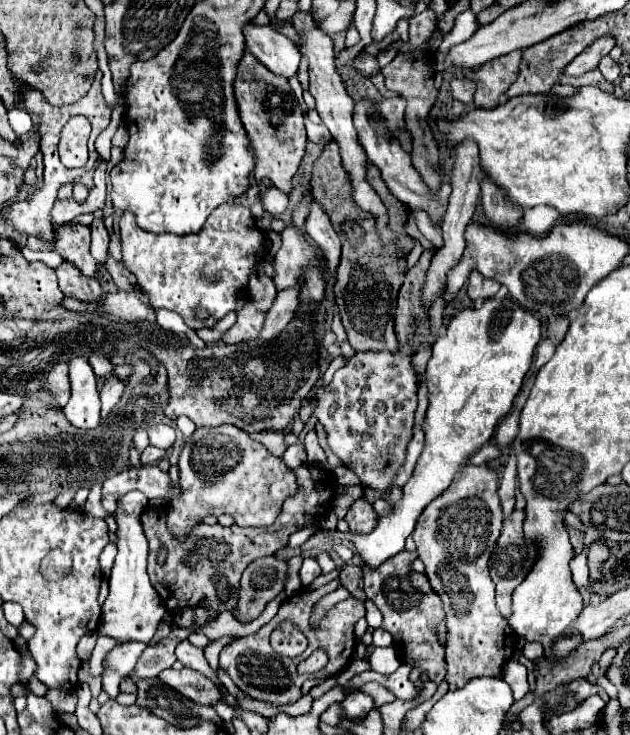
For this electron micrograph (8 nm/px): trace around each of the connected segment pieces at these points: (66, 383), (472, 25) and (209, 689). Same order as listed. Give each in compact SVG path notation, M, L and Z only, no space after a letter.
M58 364L48 372L48 388L54 394L56 406L66 406L70 398L70 378L68 378L68 364Z
M466 10L464 14L460 14L460 16L456 18L456 24L454 24L452 32L442 38L442 44L440 44L438 50L440 50L442 54L446 54L452 46L456 46L456 44L468 40L478 28L480 28L480 24L478 24L476 14L472 14L470 10Z
M174 668L162 670L162 674L158 674L158 680L198 704L208 706L210 702L216 702L222 698L218 686L210 678L206 678L204 674L192 668L182 668L180 672Z

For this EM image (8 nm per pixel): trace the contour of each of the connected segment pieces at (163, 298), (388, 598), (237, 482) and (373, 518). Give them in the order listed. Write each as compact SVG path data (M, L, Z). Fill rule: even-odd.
M218 206L202 232L194 236L144 232L126 212L120 218L120 240L122 260L136 274L138 286L150 294L152 308L178 312L192 330L214 326L226 312L236 310L234 296L244 292L252 266L264 258L264 234L256 232L256 222L246 206ZM196 308L206 308L208 318L200 320Z
M398 552L376 568L364 570L364 592L380 608L384 622L382 628L388 630L394 638L394 648L402 662L420 670L434 682L442 682L446 674L444 646L438 640L438 624L444 620L444 610L440 606L438 594L428 584L426 574L410 570L410 562L416 558L416 552Z
M224 424L218 428L198 428L190 440L186 440L180 460L180 494L176 494L168 504L168 518L166 526L170 534L184 542L192 528L202 524L202 518L206 516L222 516L230 514L238 526L272 526L276 516L282 512L282 504L286 498L296 494L300 490L294 470L284 464L282 458L270 454L260 442L246 438L244 430L238 430L236 426Z
M360 498L350 506L344 520L348 522L352 534L370 534L378 524L378 514L374 512L370 502Z

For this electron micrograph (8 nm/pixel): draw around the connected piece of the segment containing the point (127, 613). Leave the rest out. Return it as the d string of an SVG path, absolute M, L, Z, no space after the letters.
M128 492L118 498L118 508L114 512L114 520L118 524L116 538L118 538L118 556L114 560L112 576L110 576L110 594L102 606L102 618L98 632L108 634L120 642L130 642L130 640L140 640L140 642L150 642L154 636L166 606L160 600L158 592L150 584L146 564L148 564L148 540L142 530L140 516L148 508L148 498L142 492Z

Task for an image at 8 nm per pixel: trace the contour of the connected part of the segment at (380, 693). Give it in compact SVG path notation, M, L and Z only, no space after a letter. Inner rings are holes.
M368 682L356 688L356 690L360 690L370 694L375 700L375 707L380 707L386 703L393 702L396 697L392 692L384 688L384 686L379 685L376 682Z

